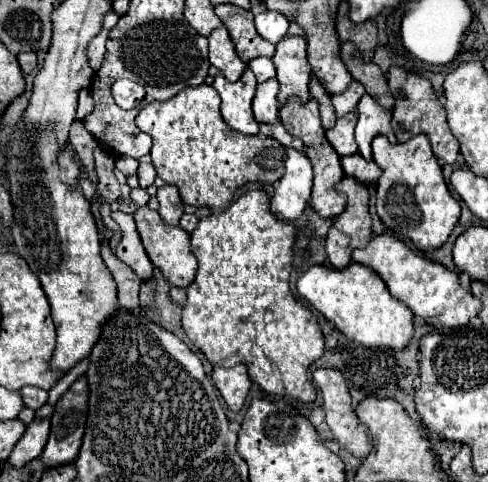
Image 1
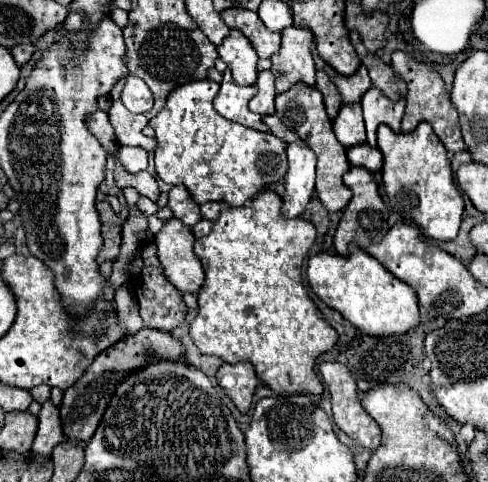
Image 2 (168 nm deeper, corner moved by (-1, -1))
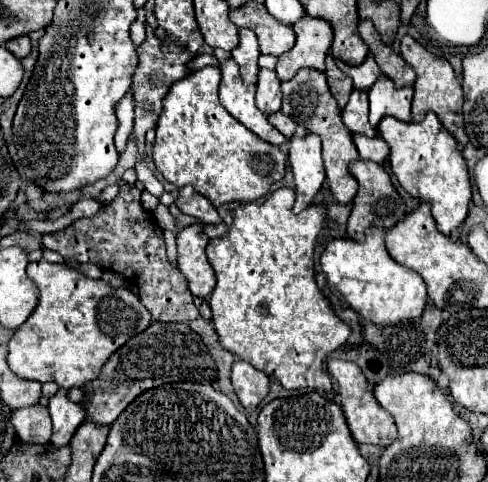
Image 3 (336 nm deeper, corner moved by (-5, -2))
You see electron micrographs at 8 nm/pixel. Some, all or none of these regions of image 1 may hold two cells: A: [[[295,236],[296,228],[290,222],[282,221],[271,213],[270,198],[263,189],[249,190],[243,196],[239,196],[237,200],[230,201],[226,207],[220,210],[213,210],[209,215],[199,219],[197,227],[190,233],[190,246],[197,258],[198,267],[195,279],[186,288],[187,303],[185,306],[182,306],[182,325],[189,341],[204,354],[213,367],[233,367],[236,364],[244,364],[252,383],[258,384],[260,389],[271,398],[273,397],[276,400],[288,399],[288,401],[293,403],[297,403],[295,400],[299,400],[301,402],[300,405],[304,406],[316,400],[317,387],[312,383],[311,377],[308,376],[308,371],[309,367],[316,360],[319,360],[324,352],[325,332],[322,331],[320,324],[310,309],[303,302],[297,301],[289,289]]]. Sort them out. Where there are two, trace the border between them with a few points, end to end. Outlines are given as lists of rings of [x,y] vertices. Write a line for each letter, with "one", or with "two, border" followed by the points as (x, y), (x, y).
A: one

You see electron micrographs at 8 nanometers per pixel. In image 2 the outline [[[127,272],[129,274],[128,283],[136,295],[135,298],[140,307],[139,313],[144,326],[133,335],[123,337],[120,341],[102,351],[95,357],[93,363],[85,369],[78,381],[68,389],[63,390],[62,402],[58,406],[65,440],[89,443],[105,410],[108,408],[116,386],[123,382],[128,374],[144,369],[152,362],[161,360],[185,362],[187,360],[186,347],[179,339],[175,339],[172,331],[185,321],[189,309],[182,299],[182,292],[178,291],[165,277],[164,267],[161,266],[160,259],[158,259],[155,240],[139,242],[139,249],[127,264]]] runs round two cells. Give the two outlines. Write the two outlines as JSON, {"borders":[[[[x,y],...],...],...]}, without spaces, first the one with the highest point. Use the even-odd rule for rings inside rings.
{"borders":[[[[155,240],[139,242],[139,249],[137,249],[131,261],[127,264],[127,272],[129,274],[128,283],[136,295],[135,298],[140,307],[139,313],[146,328],[172,332],[185,321],[189,309],[186,307],[184,299],[182,299],[182,292],[178,291],[170,283],[170,280],[165,277],[164,267],[161,266],[160,259],[158,259]]],[[[145,326],[133,335],[123,337],[97,355],[78,381],[68,389],[63,390],[62,402],[58,406],[65,440],[77,440],[78,443],[88,444],[108,408],[116,386],[123,382],[128,374],[161,360],[185,362],[187,360],[186,347],[179,339],[175,339],[172,332],[146,328]]]]}

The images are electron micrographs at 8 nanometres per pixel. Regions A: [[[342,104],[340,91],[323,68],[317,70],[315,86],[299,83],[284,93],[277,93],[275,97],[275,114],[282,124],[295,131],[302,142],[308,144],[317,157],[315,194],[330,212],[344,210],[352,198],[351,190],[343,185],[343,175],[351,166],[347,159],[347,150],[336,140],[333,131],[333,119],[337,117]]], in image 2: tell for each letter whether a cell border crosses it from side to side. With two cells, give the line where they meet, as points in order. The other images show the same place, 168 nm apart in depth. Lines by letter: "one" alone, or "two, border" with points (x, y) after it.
A: two, border (315, 85), (322, 96), (325, 111), (332, 120)

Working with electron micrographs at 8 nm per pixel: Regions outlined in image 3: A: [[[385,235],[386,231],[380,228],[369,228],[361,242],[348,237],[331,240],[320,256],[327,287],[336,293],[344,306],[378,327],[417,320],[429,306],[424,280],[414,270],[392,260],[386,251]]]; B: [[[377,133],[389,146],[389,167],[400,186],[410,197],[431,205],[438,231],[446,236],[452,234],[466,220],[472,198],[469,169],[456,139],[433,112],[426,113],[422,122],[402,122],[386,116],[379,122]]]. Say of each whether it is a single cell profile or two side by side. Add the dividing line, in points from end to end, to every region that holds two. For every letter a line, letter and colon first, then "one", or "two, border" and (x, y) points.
A: one
B: one

